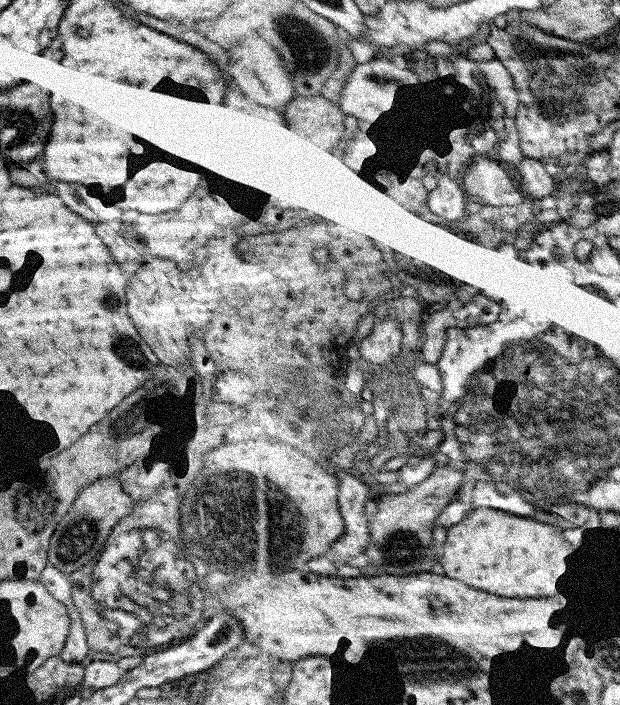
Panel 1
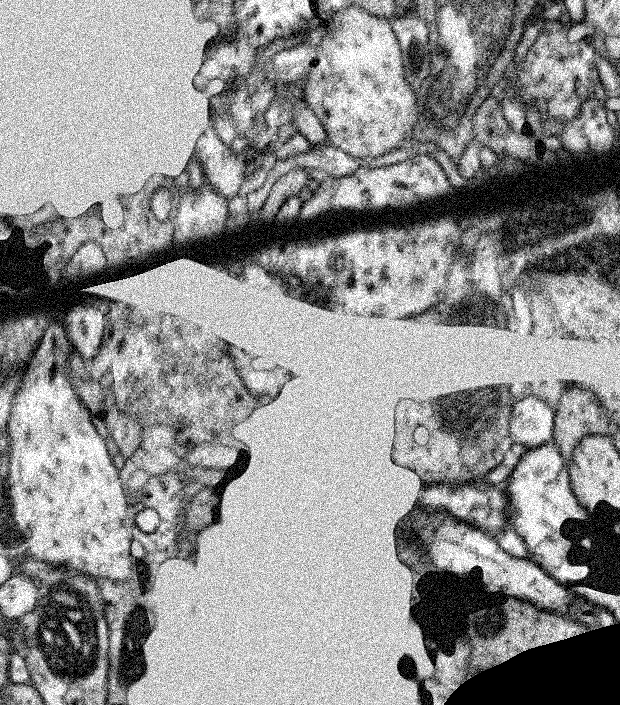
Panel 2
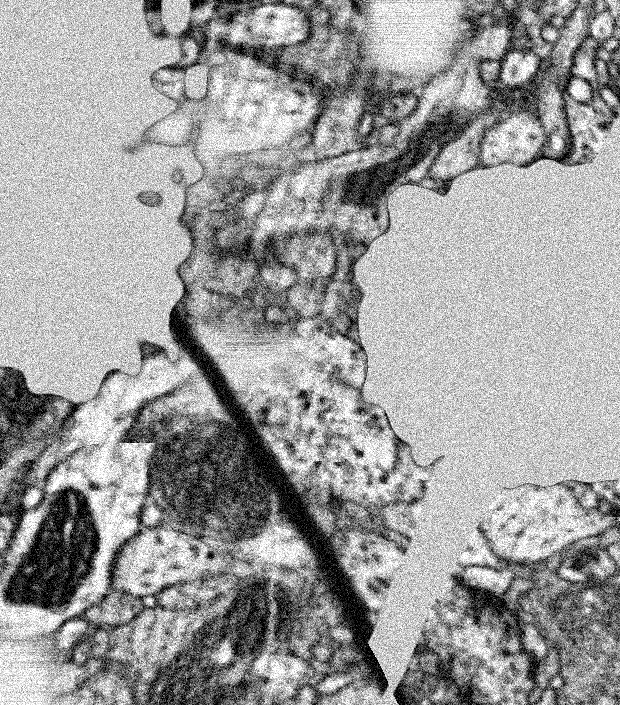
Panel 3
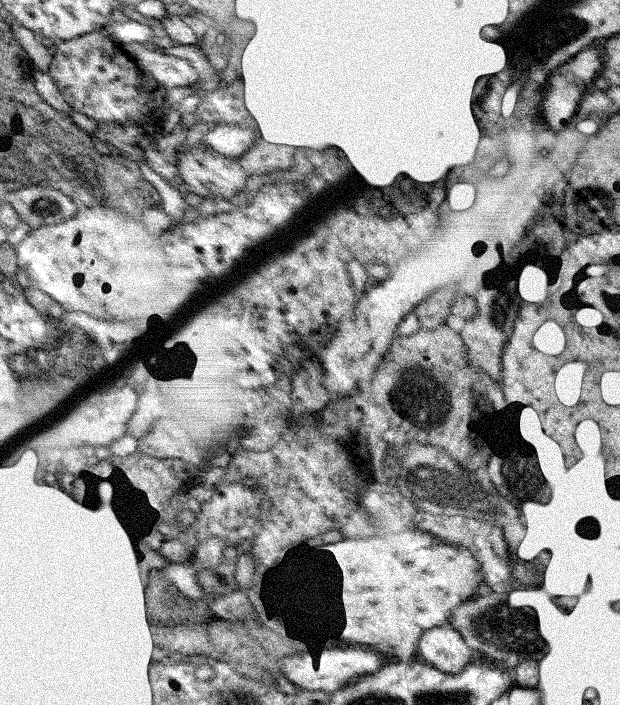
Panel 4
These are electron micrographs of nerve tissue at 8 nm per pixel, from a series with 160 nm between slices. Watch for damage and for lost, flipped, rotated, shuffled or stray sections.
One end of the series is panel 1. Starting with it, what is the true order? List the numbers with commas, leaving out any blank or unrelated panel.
1, 3, 4, 2

